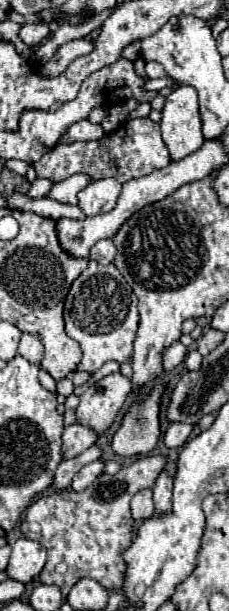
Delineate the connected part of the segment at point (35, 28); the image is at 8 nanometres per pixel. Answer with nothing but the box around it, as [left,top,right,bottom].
[19,23,51,45]

